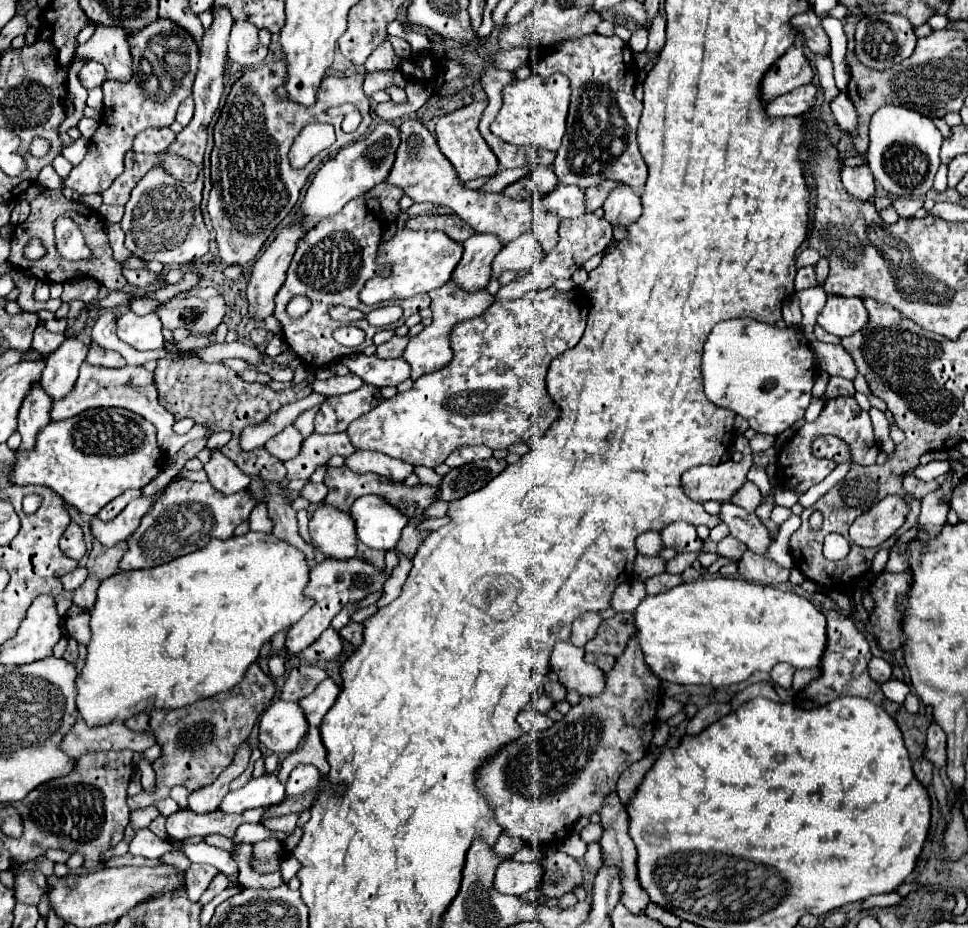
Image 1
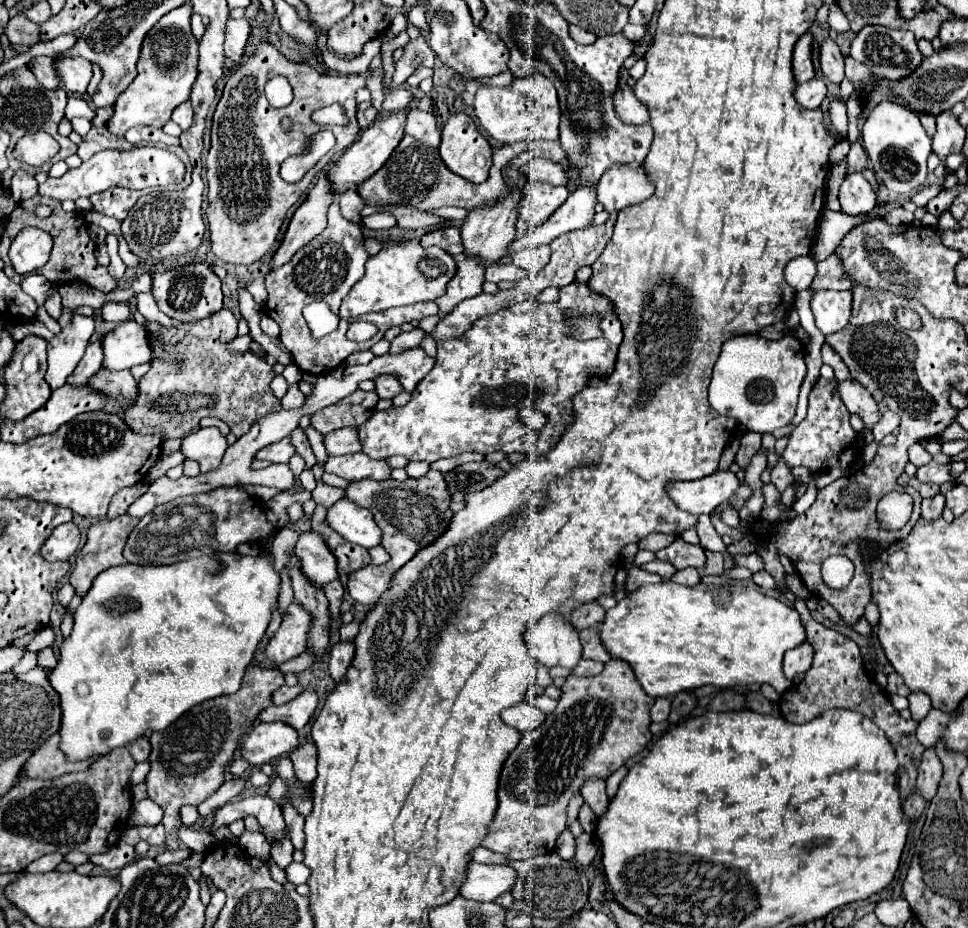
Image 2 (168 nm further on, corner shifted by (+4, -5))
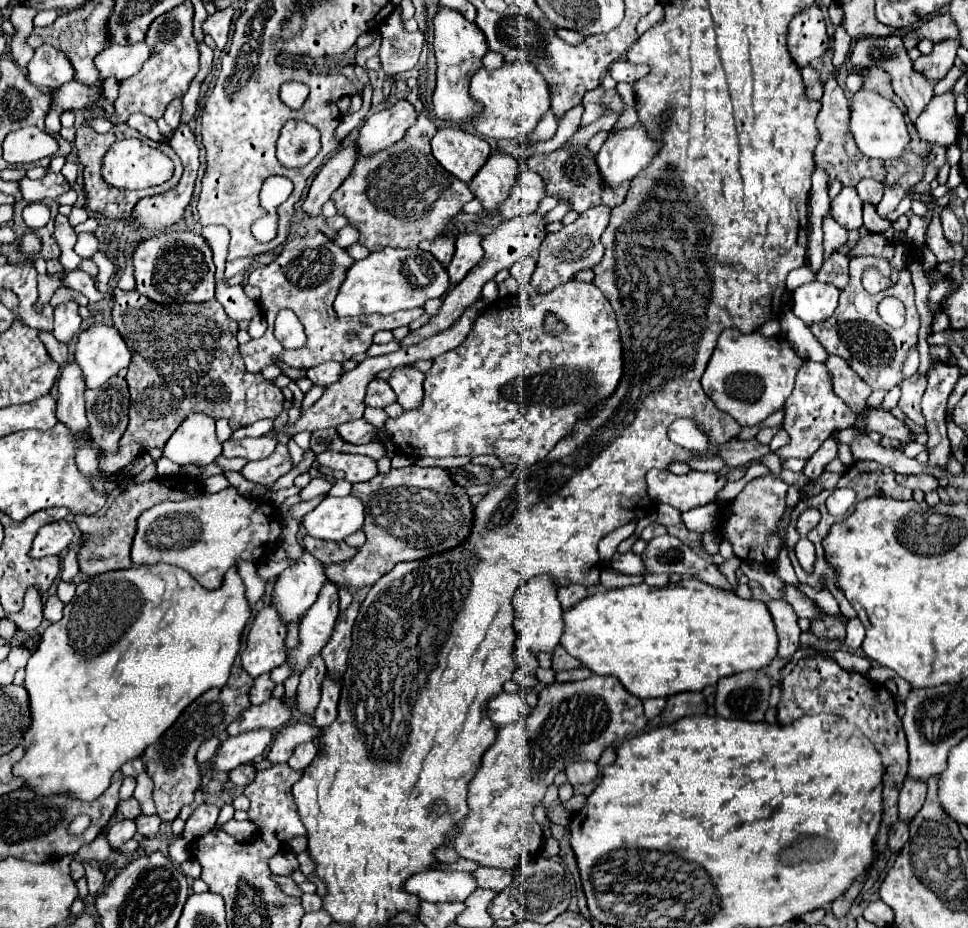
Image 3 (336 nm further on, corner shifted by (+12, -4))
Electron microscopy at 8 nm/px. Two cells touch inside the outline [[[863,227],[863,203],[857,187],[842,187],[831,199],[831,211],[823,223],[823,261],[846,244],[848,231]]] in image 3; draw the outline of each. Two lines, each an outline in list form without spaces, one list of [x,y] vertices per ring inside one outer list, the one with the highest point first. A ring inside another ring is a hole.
[[[842,187],[831,199],[832,218],[845,230],[861,230],[863,227],[863,203],[857,187]]]
[[[829,212],[824,217],[823,223],[823,261],[828,260],[834,252],[837,252],[841,246],[844,246],[846,240],[848,240],[848,230],[837,224]]]

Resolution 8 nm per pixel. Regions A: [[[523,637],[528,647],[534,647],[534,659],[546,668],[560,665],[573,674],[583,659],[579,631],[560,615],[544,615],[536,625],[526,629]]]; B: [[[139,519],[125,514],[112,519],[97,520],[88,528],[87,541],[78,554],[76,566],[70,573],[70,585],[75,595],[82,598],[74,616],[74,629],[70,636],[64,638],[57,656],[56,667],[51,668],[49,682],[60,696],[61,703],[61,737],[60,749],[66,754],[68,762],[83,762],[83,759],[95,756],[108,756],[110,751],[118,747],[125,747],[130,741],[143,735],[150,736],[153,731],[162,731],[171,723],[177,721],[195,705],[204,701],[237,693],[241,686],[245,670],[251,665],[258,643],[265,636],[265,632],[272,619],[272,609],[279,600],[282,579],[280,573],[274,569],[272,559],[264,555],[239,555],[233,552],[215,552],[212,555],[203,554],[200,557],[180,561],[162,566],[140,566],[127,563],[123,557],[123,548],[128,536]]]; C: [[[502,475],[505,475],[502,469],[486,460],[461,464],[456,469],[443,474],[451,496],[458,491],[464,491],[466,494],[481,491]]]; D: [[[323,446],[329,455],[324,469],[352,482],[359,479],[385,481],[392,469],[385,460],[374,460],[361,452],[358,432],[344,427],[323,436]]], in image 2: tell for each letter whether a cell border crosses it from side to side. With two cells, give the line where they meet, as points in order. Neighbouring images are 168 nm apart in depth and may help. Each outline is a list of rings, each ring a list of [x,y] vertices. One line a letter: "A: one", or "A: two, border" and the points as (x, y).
A: one
B: two, border (127, 564), (111, 566), (100, 572), (88, 590), (80, 597)
C: one
D: two, border (360, 452), (356, 451), (329, 457)

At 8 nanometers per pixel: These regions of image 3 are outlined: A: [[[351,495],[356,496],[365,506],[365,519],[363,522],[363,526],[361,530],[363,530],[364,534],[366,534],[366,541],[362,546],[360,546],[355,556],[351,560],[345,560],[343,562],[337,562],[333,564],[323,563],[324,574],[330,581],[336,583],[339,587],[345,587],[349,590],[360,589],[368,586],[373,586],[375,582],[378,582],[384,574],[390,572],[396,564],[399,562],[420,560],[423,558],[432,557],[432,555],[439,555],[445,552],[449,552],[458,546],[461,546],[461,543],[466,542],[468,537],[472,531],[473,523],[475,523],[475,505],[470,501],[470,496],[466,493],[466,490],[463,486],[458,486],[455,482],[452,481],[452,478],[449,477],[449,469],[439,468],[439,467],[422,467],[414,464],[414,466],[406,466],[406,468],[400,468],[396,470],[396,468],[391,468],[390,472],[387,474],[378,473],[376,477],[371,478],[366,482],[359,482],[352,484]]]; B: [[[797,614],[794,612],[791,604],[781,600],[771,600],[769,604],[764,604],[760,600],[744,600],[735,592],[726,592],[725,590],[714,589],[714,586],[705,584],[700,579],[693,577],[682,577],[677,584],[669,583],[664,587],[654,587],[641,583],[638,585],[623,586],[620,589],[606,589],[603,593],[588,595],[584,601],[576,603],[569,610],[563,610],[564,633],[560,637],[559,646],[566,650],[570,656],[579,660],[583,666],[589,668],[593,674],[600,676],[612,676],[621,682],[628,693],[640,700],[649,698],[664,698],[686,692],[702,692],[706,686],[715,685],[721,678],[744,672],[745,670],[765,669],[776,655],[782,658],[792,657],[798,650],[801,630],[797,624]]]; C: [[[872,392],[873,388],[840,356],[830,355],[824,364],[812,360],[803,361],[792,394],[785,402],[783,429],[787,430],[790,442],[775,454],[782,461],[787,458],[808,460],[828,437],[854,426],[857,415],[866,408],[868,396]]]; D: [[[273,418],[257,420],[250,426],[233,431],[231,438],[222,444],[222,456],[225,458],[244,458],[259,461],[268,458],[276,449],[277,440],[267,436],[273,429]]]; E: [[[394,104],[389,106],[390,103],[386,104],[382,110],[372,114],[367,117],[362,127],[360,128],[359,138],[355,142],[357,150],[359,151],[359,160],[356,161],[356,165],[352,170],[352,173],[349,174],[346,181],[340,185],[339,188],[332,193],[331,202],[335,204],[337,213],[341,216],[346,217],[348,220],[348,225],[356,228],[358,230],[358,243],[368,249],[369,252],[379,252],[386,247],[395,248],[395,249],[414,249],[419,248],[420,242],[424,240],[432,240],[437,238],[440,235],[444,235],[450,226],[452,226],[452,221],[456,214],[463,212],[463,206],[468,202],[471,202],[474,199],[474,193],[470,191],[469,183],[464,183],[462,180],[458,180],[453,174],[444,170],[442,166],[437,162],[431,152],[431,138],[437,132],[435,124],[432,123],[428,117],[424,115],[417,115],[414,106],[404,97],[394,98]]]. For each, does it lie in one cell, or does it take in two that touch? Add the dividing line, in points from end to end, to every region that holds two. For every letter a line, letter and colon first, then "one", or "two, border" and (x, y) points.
A: one
B: two, border (767, 605), (766, 607), (772, 618), (778, 638), (777, 654)
C: two, border (825, 363), (835, 395), (857, 414)
D: two, border (266, 435), (262, 434), (257, 437), (246, 436), (240, 439), (231, 437)
E: two, border (418, 115), (404, 135), (395, 143), (374, 153), (359, 157)

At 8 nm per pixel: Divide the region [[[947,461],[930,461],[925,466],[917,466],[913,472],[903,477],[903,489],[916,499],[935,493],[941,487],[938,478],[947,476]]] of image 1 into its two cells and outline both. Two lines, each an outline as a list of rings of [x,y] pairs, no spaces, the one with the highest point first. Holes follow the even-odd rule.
[[[930,461],[925,466],[917,466],[913,474],[920,480],[931,481],[947,476],[948,470],[947,461]]]
[[[911,472],[903,477],[903,489],[905,492],[912,494],[916,499],[924,498],[927,494],[935,493],[941,487],[941,481],[938,479],[925,481],[920,480]]]

